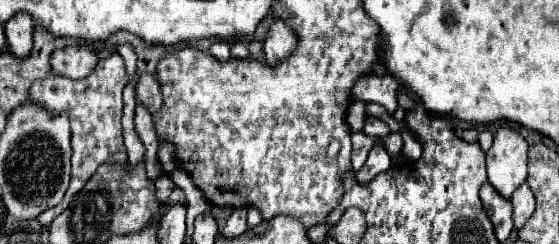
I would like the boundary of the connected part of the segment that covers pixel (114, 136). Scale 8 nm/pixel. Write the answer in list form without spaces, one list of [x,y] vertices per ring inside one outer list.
[[[114,52],[112,56],[98,62],[94,72],[88,78],[82,80],[70,80],[66,76],[48,76],[44,80],[36,80],[30,88],[30,100],[42,104],[50,114],[68,112],[70,124],[72,124],[72,180],[70,188],[64,194],[62,202],[46,212],[42,212],[38,218],[42,224],[52,224],[52,220],[68,208],[70,198],[92,178],[92,174],[98,170],[100,164],[112,162],[120,166],[128,166],[126,146],[122,138],[122,90],[128,84],[128,74],[122,64],[122,56]]]

